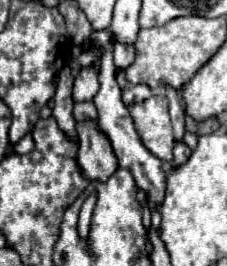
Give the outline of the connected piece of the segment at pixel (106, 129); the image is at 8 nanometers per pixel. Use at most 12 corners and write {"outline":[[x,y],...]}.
{"outline":[[112,48],[100,58],[92,98],[100,130],[120,168],[128,168],[150,204],[166,190],[162,162],[134,130],[116,84]]}

